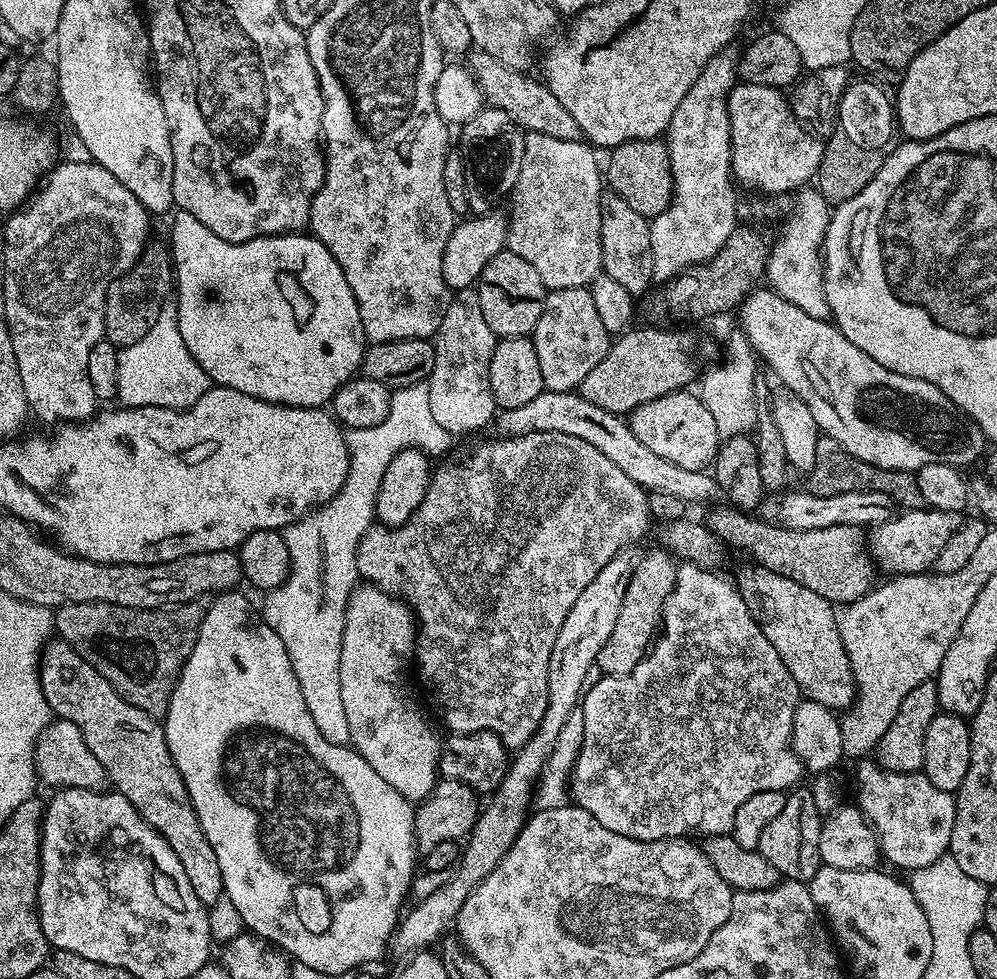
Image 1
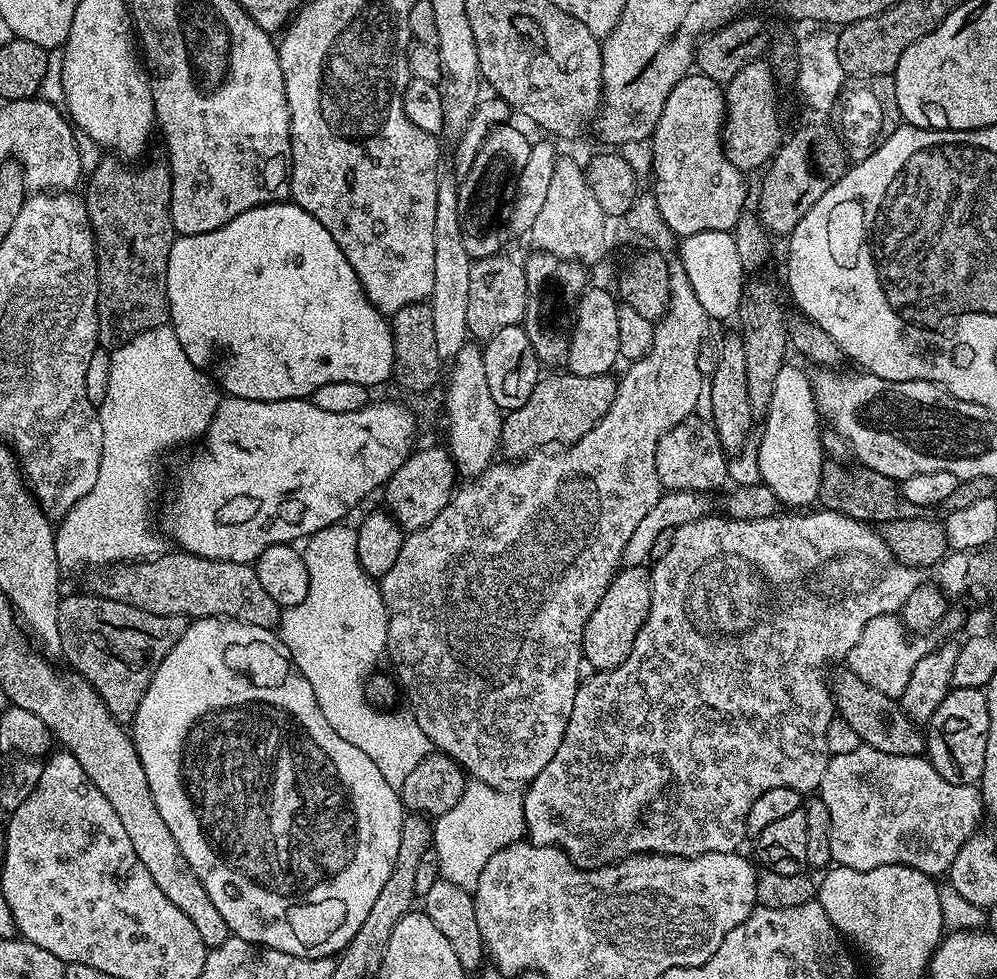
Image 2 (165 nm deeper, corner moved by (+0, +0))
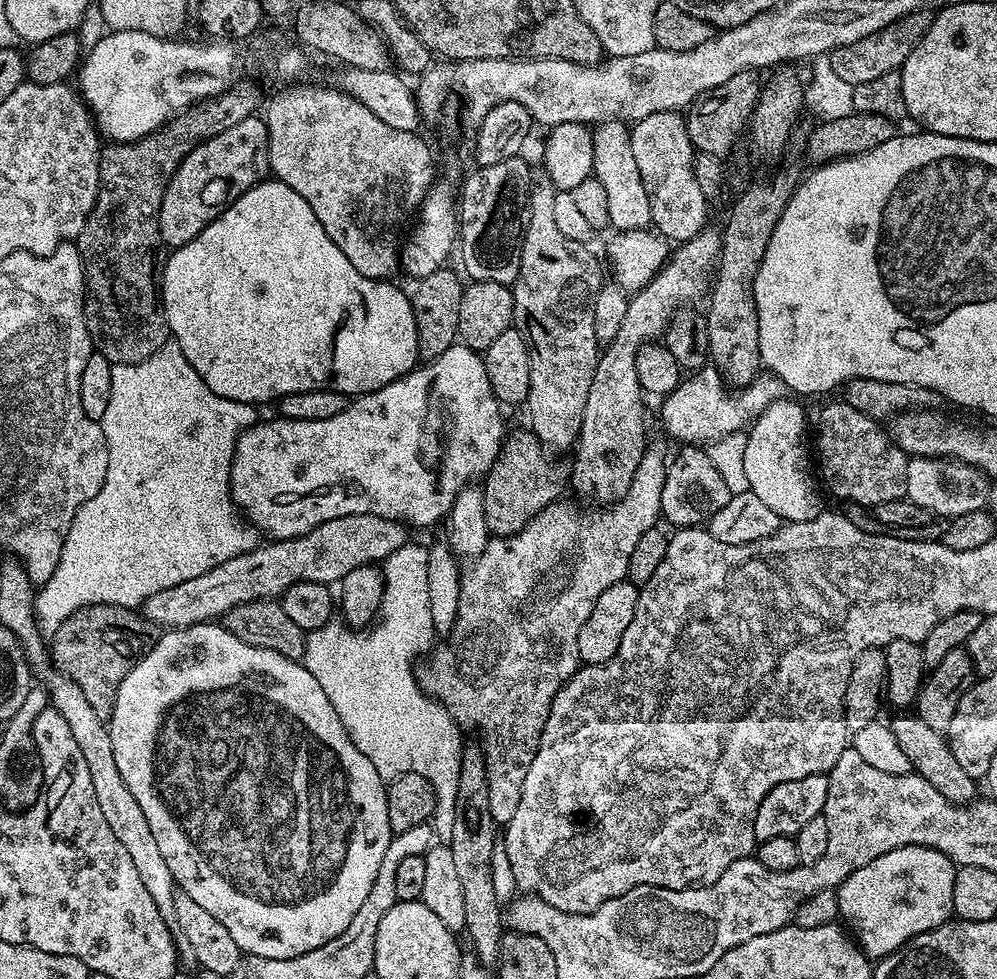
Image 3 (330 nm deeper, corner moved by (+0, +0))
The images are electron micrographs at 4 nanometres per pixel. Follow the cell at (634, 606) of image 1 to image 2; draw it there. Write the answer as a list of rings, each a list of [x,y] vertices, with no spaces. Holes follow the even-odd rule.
[[[645,565],[624,566],[617,571],[610,582],[606,594],[602,594],[602,602],[594,610],[594,614],[586,622],[582,638],[582,656],[592,670],[608,672],[616,668],[630,654],[646,618],[650,614],[652,598],[652,573]]]

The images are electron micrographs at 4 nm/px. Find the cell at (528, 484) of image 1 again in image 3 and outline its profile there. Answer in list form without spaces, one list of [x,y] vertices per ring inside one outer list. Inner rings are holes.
[[[649,447],[644,453],[640,465],[638,466],[630,486],[624,491],[624,495],[619,500],[609,503],[607,506],[592,506],[589,512],[579,512],[572,504],[567,504],[564,498],[548,504],[540,511],[522,530],[518,530],[512,536],[497,536],[489,539],[488,545],[482,550],[480,556],[471,561],[468,569],[463,569],[460,578],[460,593],[458,594],[457,620],[454,622],[453,630],[440,645],[433,647],[432,651],[427,653],[415,665],[414,671],[417,686],[423,690],[427,696],[437,700],[448,713],[454,718],[454,722],[459,724],[461,729],[468,730],[473,728],[480,737],[478,743],[480,749],[484,752],[484,762],[486,768],[486,782],[490,792],[490,814],[494,818],[497,826],[503,826],[514,818],[518,811],[518,802],[522,800],[522,782],[526,782],[526,770],[530,770],[530,762],[534,762],[534,754],[538,750],[540,735],[544,729],[546,718],[550,714],[552,699],[558,694],[558,690],[576,673],[577,668],[581,667],[580,655],[578,654],[578,634],[582,630],[582,625],[586,623],[586,618],[590,618],[590,610],[594,610],[594,602],[598,602],[602,590],[606,586],[614,586],[614,582],[625,579],[628,575],[630,558],[634,551],[634,546],[638,543],[638,538],[646,533],[646,530],[657,527],[661,519],[660,503],[662,502],[662,486],[668,473],[668,464],[666,456],[658,449]]]

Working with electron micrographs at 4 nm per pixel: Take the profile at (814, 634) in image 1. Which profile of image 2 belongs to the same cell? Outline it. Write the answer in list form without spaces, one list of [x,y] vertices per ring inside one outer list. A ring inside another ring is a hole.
[[[846,666],[841,667],[837,676],[835,673],[831,677],[830,695],[838,716],[850,723],[858,738],[874,750],[903,756],[925,755],[925,733],[901,710],[899,703],[893,697],[874,690],[874,686],[866,686],[866,682],[862,682],[862,678],[858,678],[858,674],[854,674]]]

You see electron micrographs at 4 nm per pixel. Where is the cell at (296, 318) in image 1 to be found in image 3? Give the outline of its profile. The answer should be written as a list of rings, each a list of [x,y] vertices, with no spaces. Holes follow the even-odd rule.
[[[265,178],[259,184],[246,190],[246,194],[239,196],[206,230],[202,230],[190,242],[180,248],[171,249],[172,257],[165,259],[162,264],[162,279],[159,281],[160,295],[164,305],[164,313],[168,319],[168,330],[171,339],[186,354],[186,362],[198,370],[198,378],[214,390],[222,398],[230,398],[234,402],[246,402],[253,406],[279,401],[282,396],[302,394],[306,390],[334,390],[338,394],[355,398],[365,396],[374,390],[382,390],[382,386],[393,384],[398,378],[407,376],[420,360],[418,350],[418,326],[412,309],[412,297],[407,291],[395,288],[388,280],[366,278],[366,274],[358,274],[334,246],[334,238],[326,234],[322,222],[318,222],[318,214],[310,210],[310,202],[298,194],[298,190],[290,190],[281,180]]]

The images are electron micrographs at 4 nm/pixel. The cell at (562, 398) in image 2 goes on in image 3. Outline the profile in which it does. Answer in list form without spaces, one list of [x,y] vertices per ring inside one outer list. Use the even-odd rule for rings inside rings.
[[[531,430],[507,437],[499,458],[482,480],[486,526],[493,537],[512,536],[548,504],[561,499],[560,492],[570,480],[570,468],[562,461],[548,460],[549,453]]]

